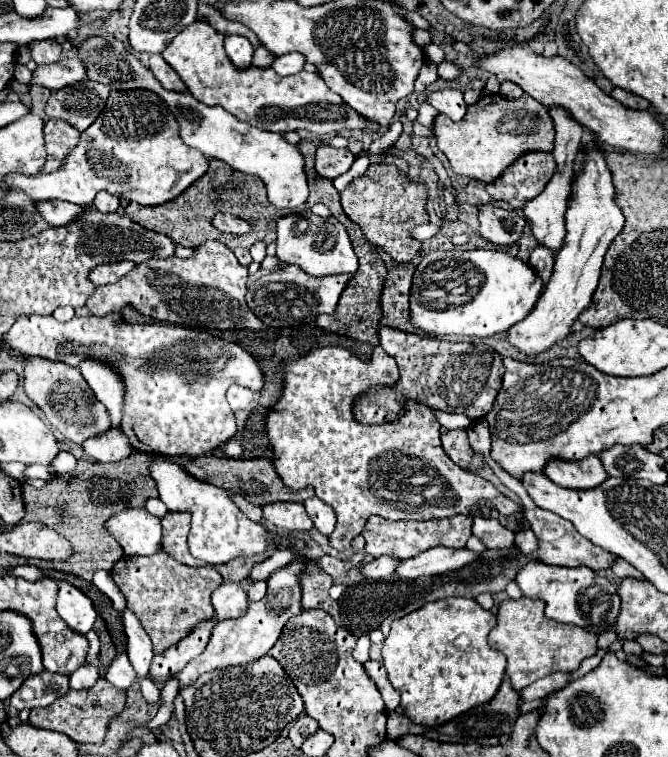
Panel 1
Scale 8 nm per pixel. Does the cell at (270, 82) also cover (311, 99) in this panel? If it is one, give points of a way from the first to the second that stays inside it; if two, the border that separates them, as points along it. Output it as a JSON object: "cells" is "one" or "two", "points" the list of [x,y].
{"cells":"one","points":[[288,103]]}

